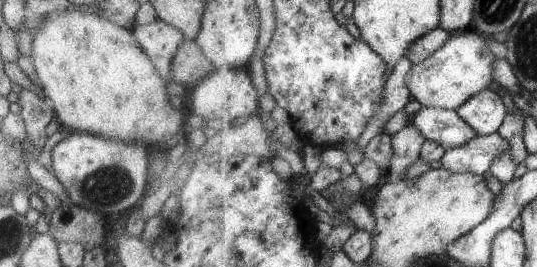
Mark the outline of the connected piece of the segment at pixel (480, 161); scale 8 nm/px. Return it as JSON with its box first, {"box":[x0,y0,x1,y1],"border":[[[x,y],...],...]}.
{"box":[441,133,510,196],"border":[[[500,133],[478,134],[463,146],[447,150],[441,159],[442,167],[451,172],[472,172],[484,175],[488,189],[497,196],[501,183],[492,176],[488,167],[502,152],[507,152],[510,143]]]}

